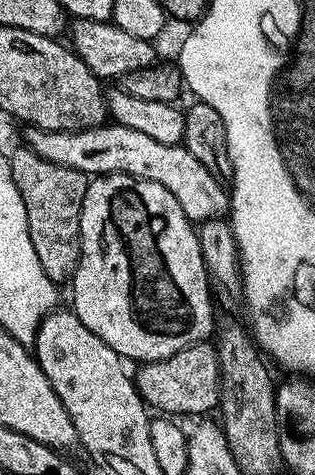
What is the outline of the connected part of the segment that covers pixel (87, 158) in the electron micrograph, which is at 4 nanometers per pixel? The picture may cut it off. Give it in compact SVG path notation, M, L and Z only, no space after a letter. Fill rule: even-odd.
M117 125L89 127L86 131L30 129L27 132L25 142L28 146L37 155L56 165L83 171L88 177L114 175L119 171L122 177L145 179L151 185L159 183L159 188L172 193L174 200L195 224L201 225L209 219L221 219L231 210L232 199L227 188L226 191L222 188L225 187L223 180L206 169L196 157L192 157L185 145L164 145L140 133L140 129Z

